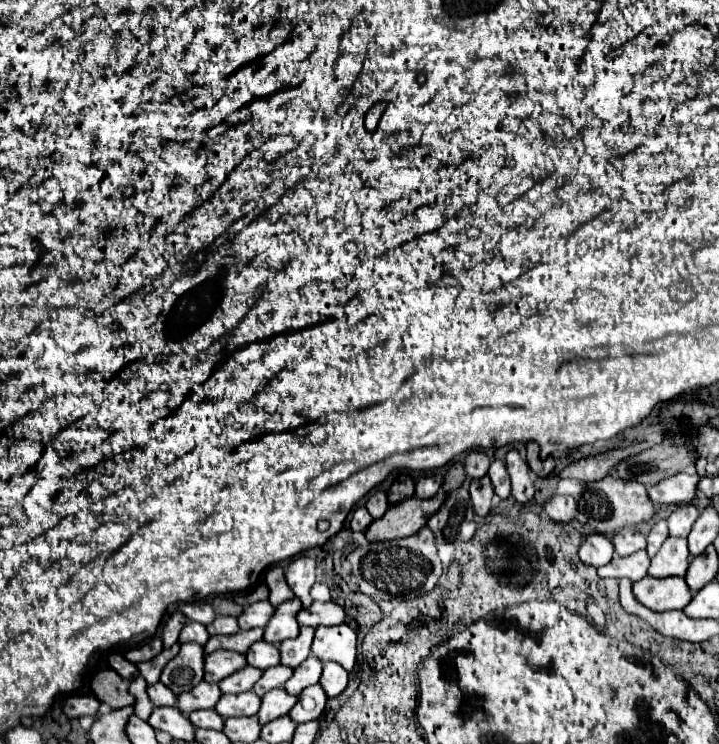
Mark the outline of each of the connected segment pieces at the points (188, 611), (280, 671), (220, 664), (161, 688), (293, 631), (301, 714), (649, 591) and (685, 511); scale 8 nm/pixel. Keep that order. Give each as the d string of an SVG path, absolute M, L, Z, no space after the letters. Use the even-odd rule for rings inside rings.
M181 603L179 605L179 611L191 619L191 621L197 621L197 623L203 623L203 625L209 625L213 623L213 619L217 617L213 607L209 603Z
M275 665L275 667L269 667L263 671L261 679L253 685L253 691L263 697L267 691L271 689L277 689L277 687L283 687L283 683L293 675L293 669L285 669L285 665Z
M215 651L211 655L205 655L205 677L203 679L207 683L219 683L221 679L243 669L245 665L247 665L245 655L239 655L233 651Z
M161 683L149 685L147 695L149 695L149 699L151 699L151 703L155 707L159 707L159 705L175 705L177 703L177 697L173 693L169 693L169 689L165 689L165 685L161 685Z
M297 597L281 603L275 609L271 621L265 625L263 641L267 641L267 643L281 643L285 639L297 637L299 635L299 625L295 621L295 615L297 615L299 609L301 609L301 601L297 601Z
M311 685L309 689L301 691L295 707L289 711L289 717L295 723L315 721L315 719L321 717L323 709L325 709L325 703L327 703L327 697L325 697L323 689L319 685Z
M649 575L633 583L633 595L647 609L659 611L659 613L673 611L673 609L685 609L693 597L689 587L685 585L685 579L667 577L665 581L657 581Z
M679 505L667 519L669 533L673 537L687 537L697 517L699 517L699 511L695 509L695 505L683 505L683 507Z

